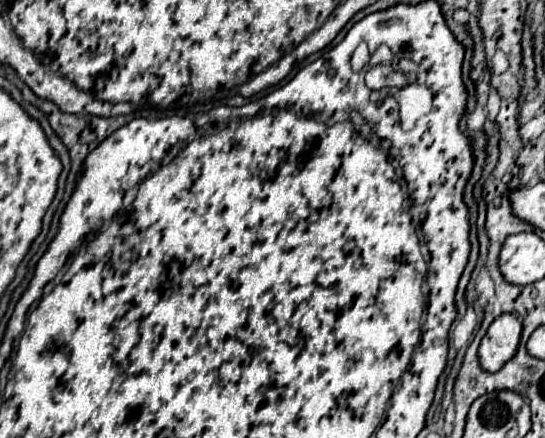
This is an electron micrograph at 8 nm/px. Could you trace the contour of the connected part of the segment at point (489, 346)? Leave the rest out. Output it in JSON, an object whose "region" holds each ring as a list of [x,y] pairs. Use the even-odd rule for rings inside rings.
{"region":[[[511,313],[497,317],[479,345],[479,363],[485,371],[495,373],[517,353],[521,337],[521,319]]]}

